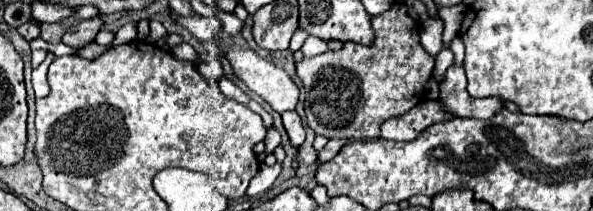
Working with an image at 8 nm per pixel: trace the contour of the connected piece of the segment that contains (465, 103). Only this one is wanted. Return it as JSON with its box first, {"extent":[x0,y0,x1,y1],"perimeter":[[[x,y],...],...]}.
{"extent":[441,66,501,118],"perimeter":[[[451,66],[441,80],[441,96],[443,110],[453,116],[463,118],[491,118],[497,110],[501,110],[501,98],[471,98],[465,82],[465,68]]]}

